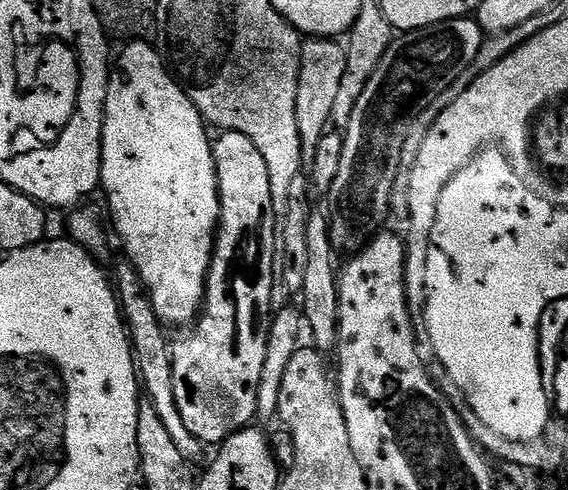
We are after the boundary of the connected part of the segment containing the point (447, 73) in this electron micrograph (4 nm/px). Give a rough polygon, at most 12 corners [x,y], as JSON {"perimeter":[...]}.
{"perimeter":[[475,17],[392,38],[359,91],[336,180],[336,252],[391,211],[418,103],[475,60]]}

